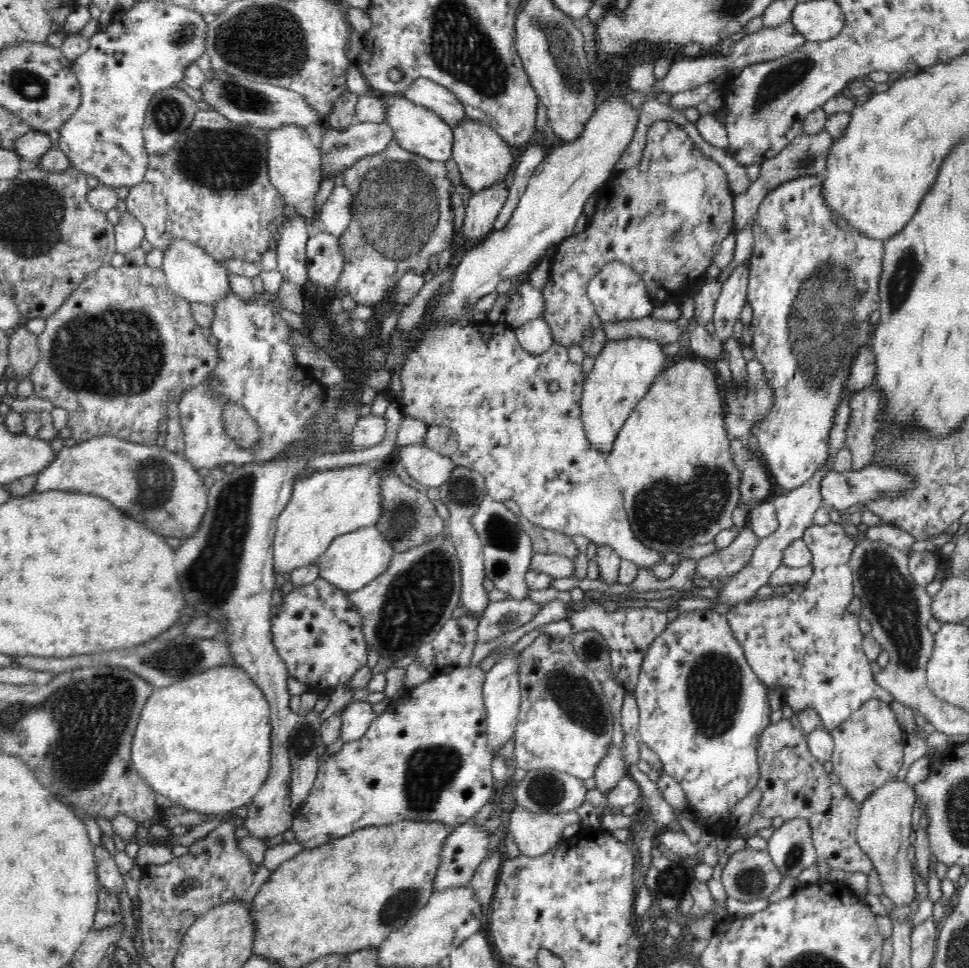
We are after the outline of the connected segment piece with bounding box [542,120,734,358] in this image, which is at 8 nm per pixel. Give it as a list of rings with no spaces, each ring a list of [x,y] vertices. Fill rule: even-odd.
[[[667,120],[652,123],[646,134],[643,151],[642,160],[635,168],[613,175],[596,190],[596,214],[590,226],[585,228],[582,234],[576,233],[576,236],[562,240],[560,252],[556,252],[554,256],[552,272],[549,272],[550,280],[544,286],[542,317],[550,325],[554,342],[568,349],[579,346],[586,356],[596,358],[608,341],[595,307],[587,296],[590,279],[596,276],[604,265],[620,261],[635,269],[646,285],[648,298],[678,306],[680,300],[676,298],[684,298],[688,294],[688,284],[694,282],[694,278],[698,278],[700,274],[704,274],[712,264],[714,255],[720,250],[722,240],[734,230],[734,193],[728,186],[726,172],[711,159],[705,158],[681,125]],[[586,330],[593,330],[592,335],[586,337]]]

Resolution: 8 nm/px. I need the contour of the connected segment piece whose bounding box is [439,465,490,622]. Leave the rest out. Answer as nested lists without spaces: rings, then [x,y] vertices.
[[[462,465],[450,466],[447,481],[439,488],[440,499],[443,505],[450,511],[450,520],[447,527],[450,529],[451,539],[457,546],[457,555],[461,567],[461,606],[465,610],[472,611],[472,617],[476,622],[484,617],[484,612],[488,609],[490,600],[488,592],[484,589],[483,583],[486,580],[483,545],[481,539],[477,537],[473,528],[472,520],[479,510],[479,504],[488,495],[488,489],[483,476],[474,469],[466,468]]]

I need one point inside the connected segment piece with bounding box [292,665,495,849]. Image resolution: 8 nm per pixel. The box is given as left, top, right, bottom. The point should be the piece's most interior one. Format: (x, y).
(427, 756)

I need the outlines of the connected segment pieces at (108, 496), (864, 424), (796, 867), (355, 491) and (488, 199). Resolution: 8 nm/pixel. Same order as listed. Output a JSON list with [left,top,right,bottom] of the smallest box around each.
[[35,436,209,538],[844,382,881,469],[767,817,818,879],[273,464,382,575],[461,180,508,248]]

